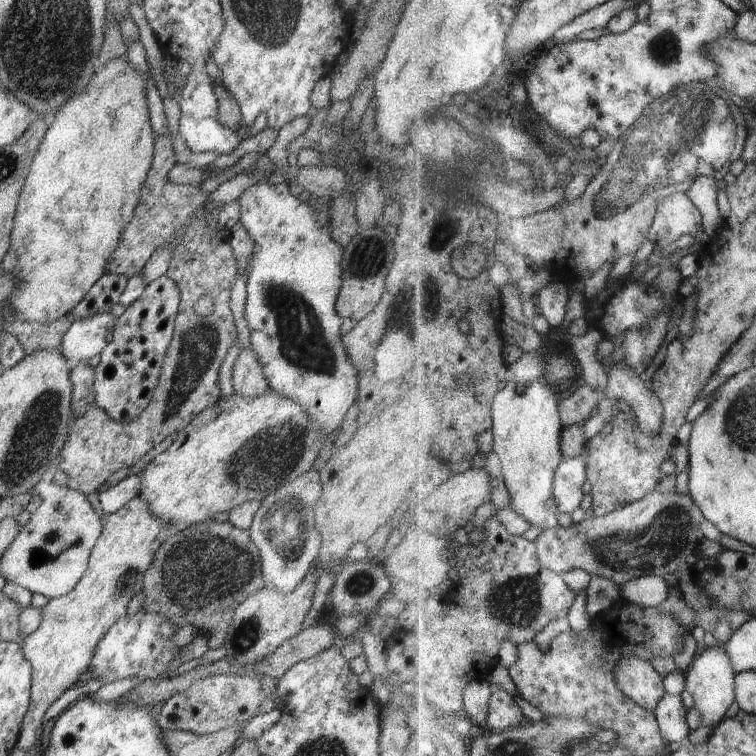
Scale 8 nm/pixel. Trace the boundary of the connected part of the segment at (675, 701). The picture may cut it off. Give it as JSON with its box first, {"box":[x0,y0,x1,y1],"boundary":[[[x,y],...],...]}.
{"box":[654,693,690,743],"boundary":[[[667,693],[654,711],[660,724],[660,730],[664,738],[671,743],[682,742],[690,736],[690,724],[688,724],[688,709],[684,707],[682,696]]]}

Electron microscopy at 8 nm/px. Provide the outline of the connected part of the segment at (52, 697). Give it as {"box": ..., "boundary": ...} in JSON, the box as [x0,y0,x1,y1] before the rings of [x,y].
{"box":[15,495,171,752],"boundary":[[[139,495],[118,512],[103,513],[101,525],[100,538],[91,550],[83,577],[68,594],[50,599],[40,609],[40,628],[22,643],[24,656],[31,664],[31,699],[15,747],[24,752],[41,745],[45,739],[42,720],[46,710],[72,684],[90,673],[90,662],[98,640],[114,626],[114,622],[126,616],[129,600],[142,590],[143,573],[150,568],[156,551],[168,538],[171,528],[148,510],[148,504]]]}

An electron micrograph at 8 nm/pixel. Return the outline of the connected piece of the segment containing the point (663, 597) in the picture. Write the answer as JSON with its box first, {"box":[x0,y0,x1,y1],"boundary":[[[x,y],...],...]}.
{"box":[624,575,670,608],"boundary":[[[650,575],[630,580],[624,586],[624,596],[628,598],[626,603],[638,604],[644,608],[656,608],[668,600],[670,590],[666,578]]]}

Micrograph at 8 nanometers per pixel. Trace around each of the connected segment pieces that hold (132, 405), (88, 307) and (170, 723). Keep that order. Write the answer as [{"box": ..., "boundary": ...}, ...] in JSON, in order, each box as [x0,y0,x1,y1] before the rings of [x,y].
[{"box":[94,274,180,424],"boundary":[[[166,274],[153,280],[147,285],[142,296],[136,299],[125,312],[118,317],[106,348],[100,353],[100,363],[95,367],[94,392],[95,403],[101,408],[110,420],[122,424],[132,422],[138,418],[152,400],[152,395],[160,374],[162,374],[162,361],[164,354],[170,346],[173,337],[176,315],[180,304],[180,293],[176,283]]]},{"box":[71,273,126,320],"boundary":[[[104,273],[88,294],[71,310],[75,320],[109,312],[119,302],[126,285],[126,277],[116,273]]]},{"box":[158,675,267,736],"boundary":[[[214,675],[194,682],[188,690],[172,696],[162,706],[158,726],[163,731],[192,732],[196,736],[214,734],[219,730],[247,723],[258,715],[258,709],[267,697],[260,677],[248,675]]]}]

